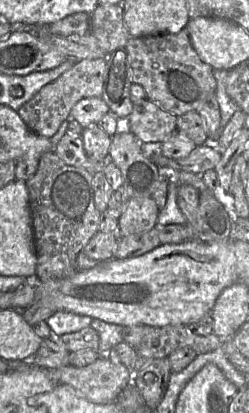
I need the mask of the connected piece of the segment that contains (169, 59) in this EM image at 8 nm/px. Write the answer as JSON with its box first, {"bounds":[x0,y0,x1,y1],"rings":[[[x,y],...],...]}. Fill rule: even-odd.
{"bounds":[125,27,216,117],"rings":[[[186,27],[178,33],[131,37],[125,48],[130,57],[133,83],[145,89],[148,100],[177,117],[196,111],[201,100],[216,92],[213,68],[199,57]]]}

